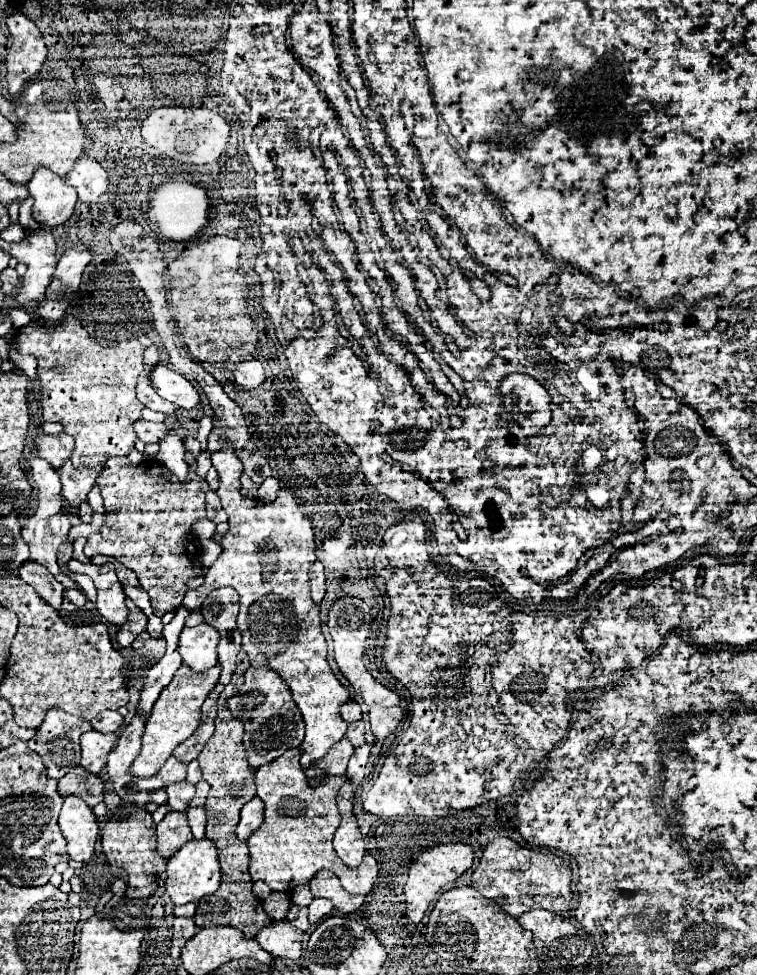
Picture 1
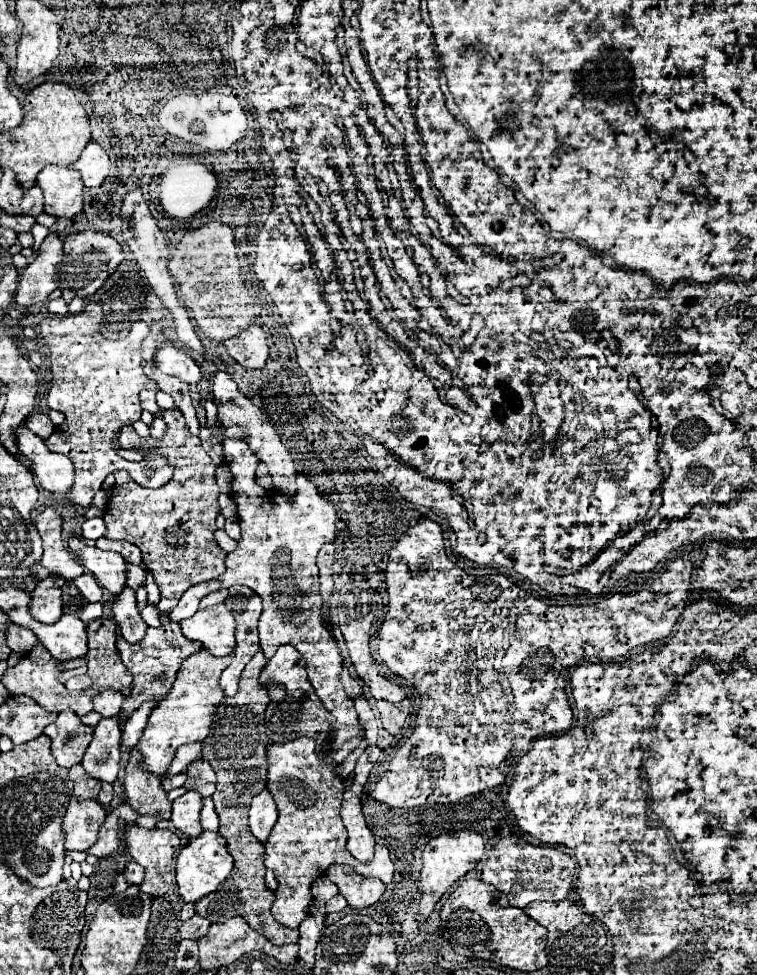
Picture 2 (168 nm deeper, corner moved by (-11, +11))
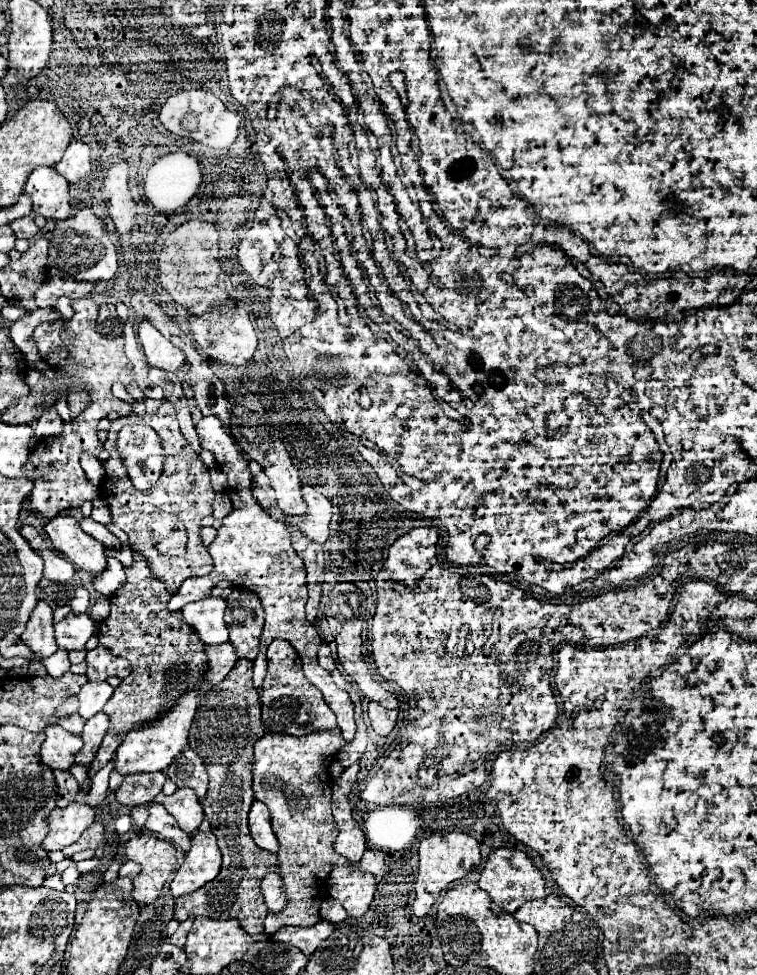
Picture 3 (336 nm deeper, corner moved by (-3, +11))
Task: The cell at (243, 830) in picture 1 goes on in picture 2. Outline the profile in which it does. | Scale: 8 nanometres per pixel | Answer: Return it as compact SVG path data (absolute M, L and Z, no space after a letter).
M269 790L257 794L249 808L249 828L259 842L267 842L273 826L277 822L277 808Z

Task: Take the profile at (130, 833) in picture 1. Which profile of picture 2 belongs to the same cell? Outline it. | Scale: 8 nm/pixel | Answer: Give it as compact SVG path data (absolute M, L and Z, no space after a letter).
M129 824L125 828L125 842L127 842L127 850L133 856L133 860L145 868L145 880L141 882L139 888L153 898L169 892L175 886L175 858L181 850L179 836L171 830L161 830L161 828L147 830L147 828Z

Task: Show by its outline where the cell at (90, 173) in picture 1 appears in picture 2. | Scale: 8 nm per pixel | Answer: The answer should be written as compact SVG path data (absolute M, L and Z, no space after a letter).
M89 142L85 146L85 150L81 152L79 160L71 168L81 174L83 184L87 188L95 188L95 186L101 186L103 180L107 178L109 156L105 154L105 150L97 142Z

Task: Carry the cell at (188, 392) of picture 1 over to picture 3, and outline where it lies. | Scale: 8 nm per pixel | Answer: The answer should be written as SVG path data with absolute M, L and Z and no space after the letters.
M141 322L139 326L139 338L147 356L147 362L153 368L165 370L165 372L177 372L185 364L185 354L173 346L157 328L153 328L151 322Z

